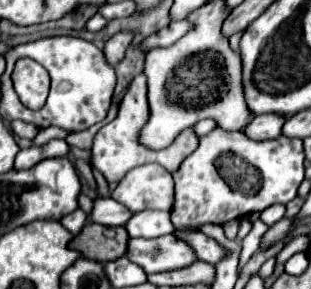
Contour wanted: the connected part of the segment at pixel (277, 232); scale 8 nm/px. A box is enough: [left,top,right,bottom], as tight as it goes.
[262,218,292,248]

